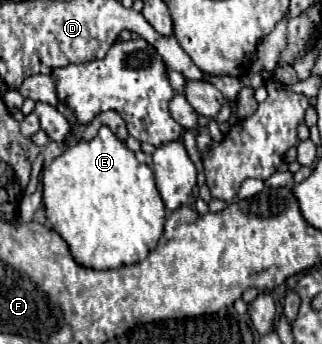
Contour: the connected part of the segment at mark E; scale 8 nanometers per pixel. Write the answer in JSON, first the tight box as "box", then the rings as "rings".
{"box":[42,127,166,269],"rings":[[[102,127],[100,133],[90,139],[90,141],[78,141],[76,145],[68,147],[60,157],[56,157],[50,165],[46,165],[42,169],[42,201],[44,201],[44,207],[46,207],[46,217],[52,225],[52,229],[56,233],[60,233],[60,237],[68,243],[70,247],[70,253],[74,257],[76,263],[84,265],[84,267],[90,267],[90,269],[118,269],[118,267],[124,267],[124,265],[134,265],[138,261],[142,261],[156,245],[158,245],[158,239],[162,237],[162,229],[164,229],[164,217],[166,217],[166,207],[162,203],[162,197],[156,189],[156,183],[154,183],[154,173],[148,165],[142,165],[136,161],[134,153],[108,129],[108,127]]]}

